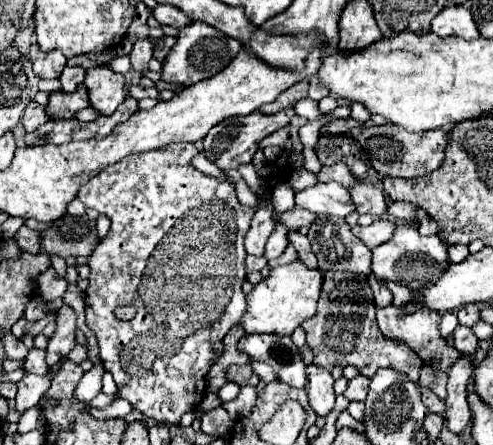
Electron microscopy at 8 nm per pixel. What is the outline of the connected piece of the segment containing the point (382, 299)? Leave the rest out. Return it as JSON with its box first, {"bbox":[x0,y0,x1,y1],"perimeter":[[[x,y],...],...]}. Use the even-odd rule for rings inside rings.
{"bbox":[370,275,392,309],"perimeter":[[[374,275],[370,277],[370,287],[372,287],[372,293],[374,293],[374,305],[380,309],[380,307],[388,307],[390,303],[392,303],[392,293],[384,287],[384,285],[380,285],[376,279],[374,279]]]}

